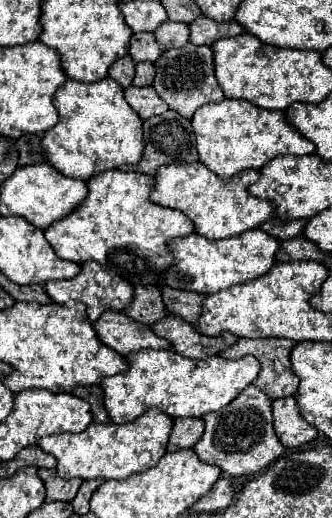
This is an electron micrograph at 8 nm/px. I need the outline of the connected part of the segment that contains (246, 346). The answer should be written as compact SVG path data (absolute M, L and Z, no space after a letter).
M239 339L235 345L223 349L219 355L225 359L253 355L261 363L261 371L253 385L257 385L269 399L291 397L297 393L297 375L289 367L289 353L293 349L289 339Z

